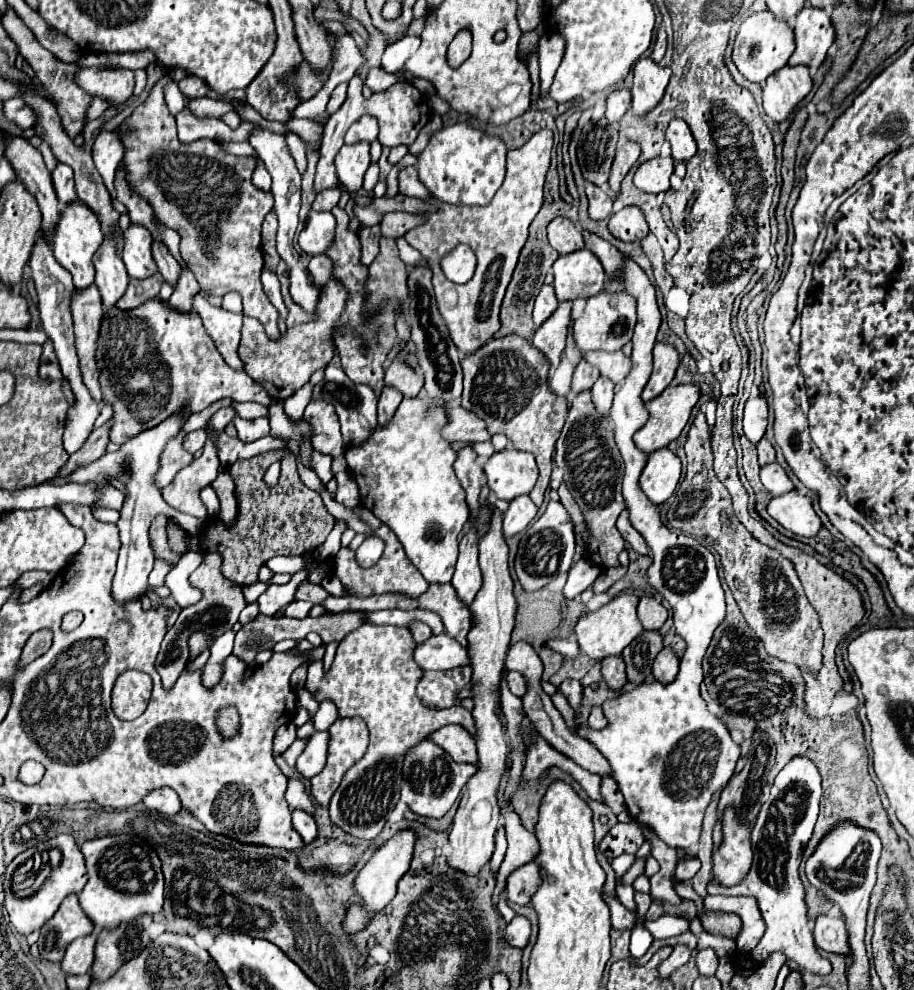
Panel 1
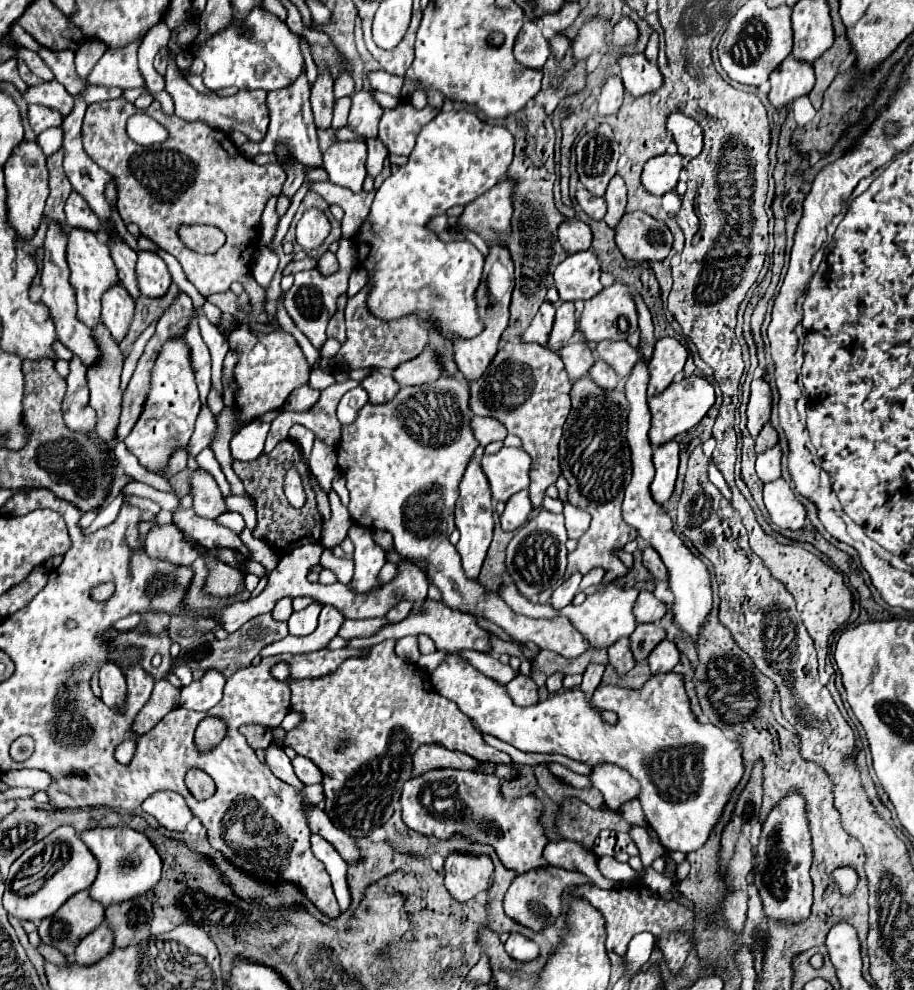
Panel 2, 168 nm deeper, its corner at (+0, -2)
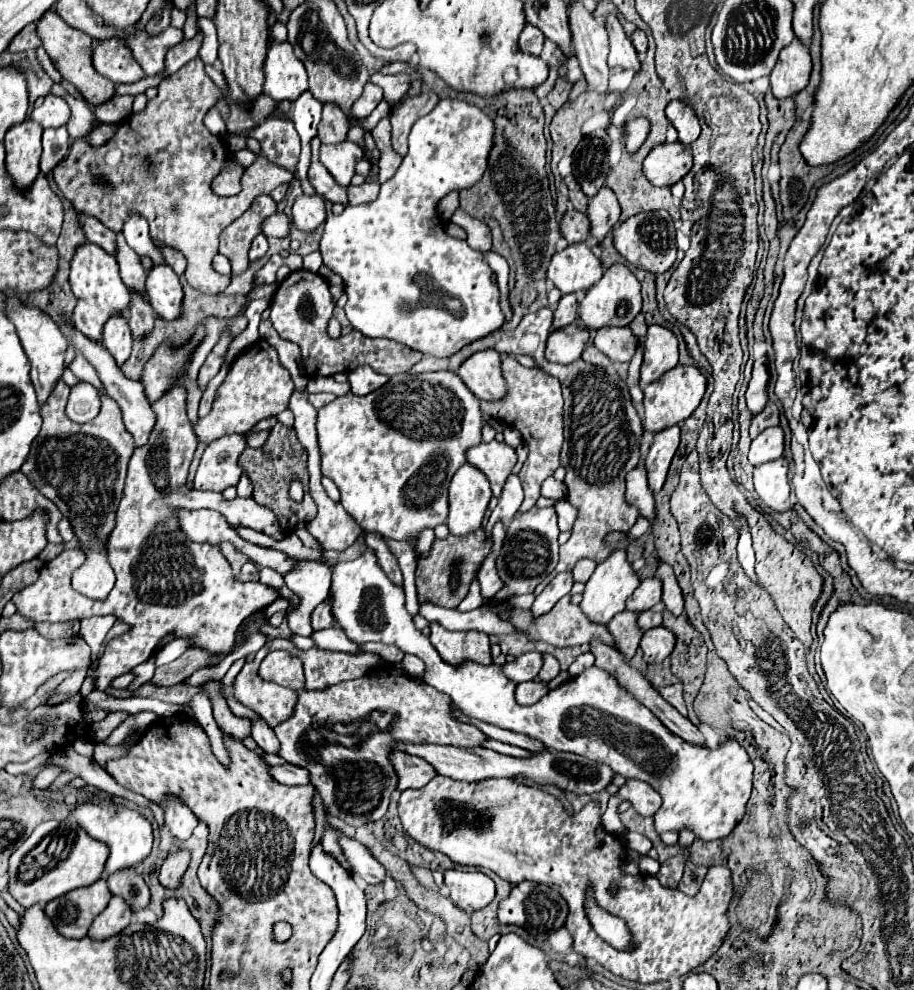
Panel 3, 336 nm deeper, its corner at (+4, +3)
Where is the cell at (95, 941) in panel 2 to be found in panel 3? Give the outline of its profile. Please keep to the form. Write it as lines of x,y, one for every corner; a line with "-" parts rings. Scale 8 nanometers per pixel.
113,895
107,909
93,921
89,929
89,937
95,937
95,939
113,937
115,933
123,931
131,923
131,919
133,919
131,905
123,897

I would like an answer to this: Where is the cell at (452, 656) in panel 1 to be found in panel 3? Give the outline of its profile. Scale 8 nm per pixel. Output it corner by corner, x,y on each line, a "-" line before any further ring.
529,651
517,657
513,663
505,663
503,673
507,673
507,677
511,677
515,683
533,681
539,675
541,665
543,665
543,655
537,651

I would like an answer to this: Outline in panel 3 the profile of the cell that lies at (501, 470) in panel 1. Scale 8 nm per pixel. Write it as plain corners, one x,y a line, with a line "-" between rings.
493,439
491,443
479,443
467,449
467,463
485,473
491,483
493,497
499,497
505,479
511,475
511,469
517,463
517,453
507,443

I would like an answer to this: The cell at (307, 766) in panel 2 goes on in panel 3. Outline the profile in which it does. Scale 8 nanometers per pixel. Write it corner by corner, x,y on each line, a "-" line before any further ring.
277,765
277,767
269,767
271,777
275,777
275,781
283,783
283,785
309,785
309,777
305,769
299,769
297,765

